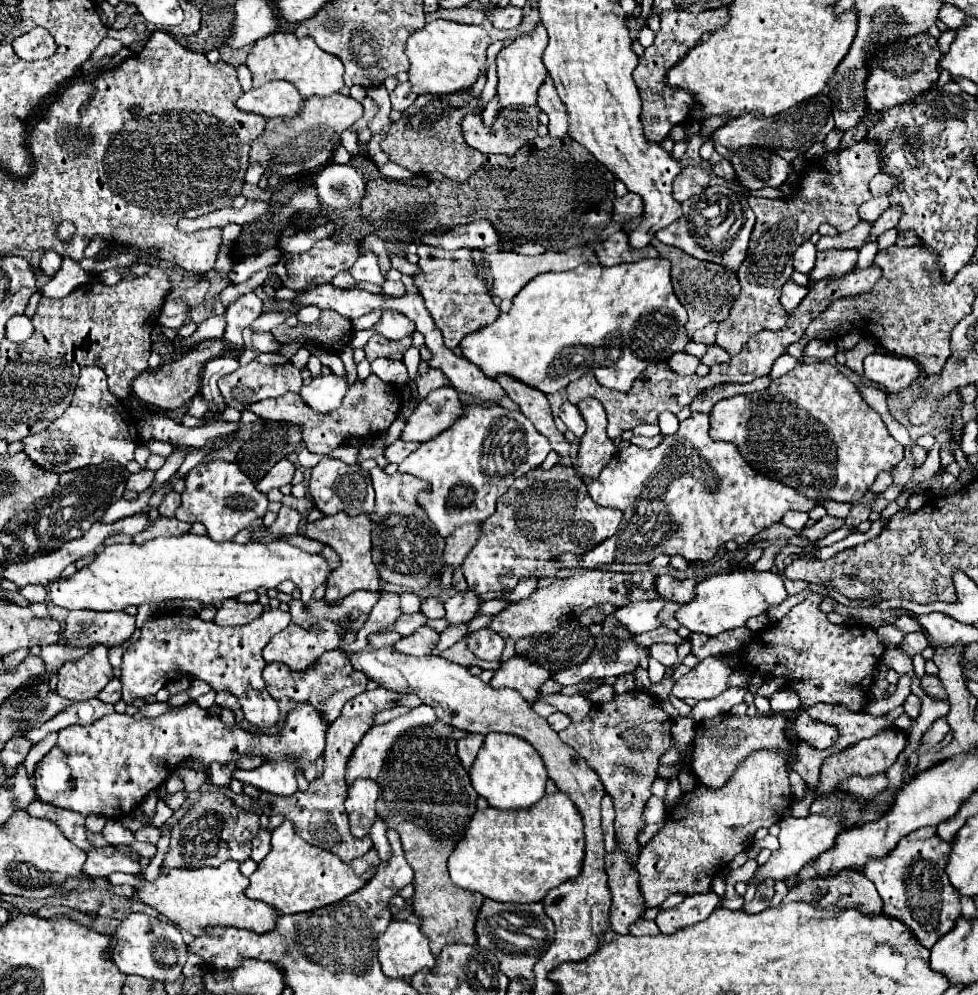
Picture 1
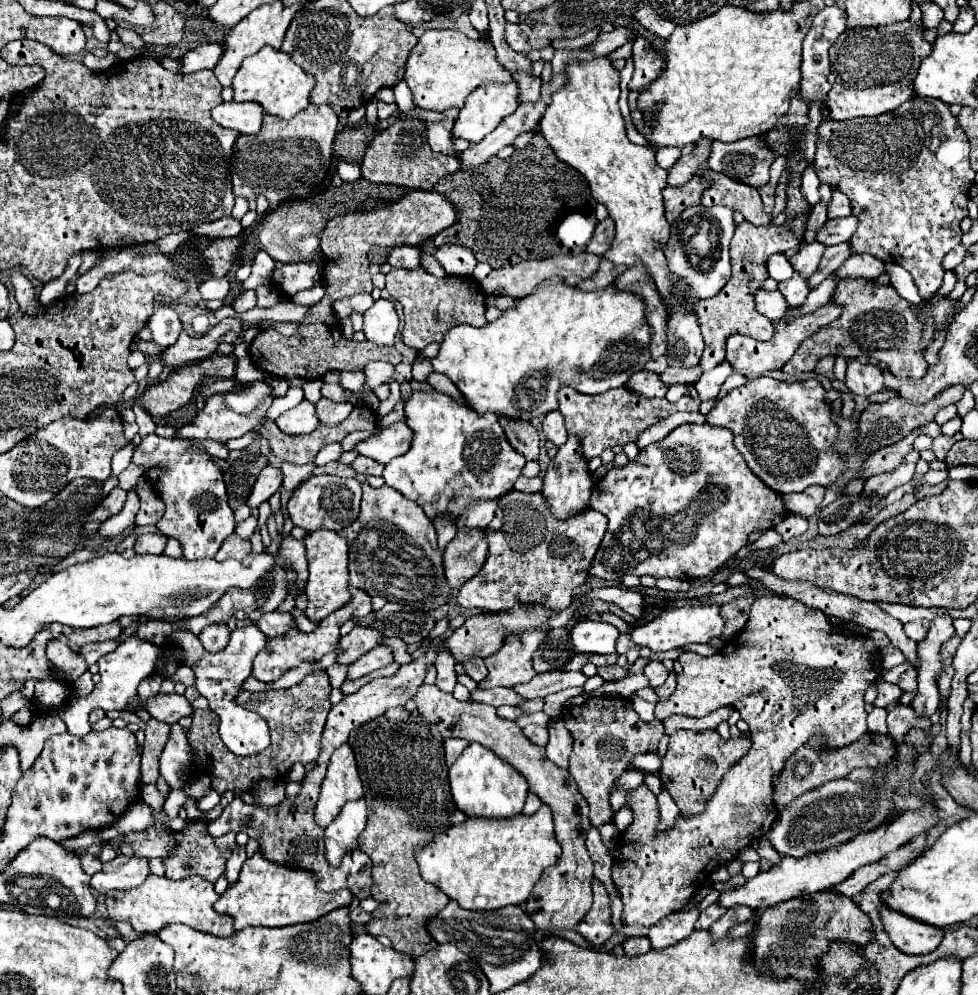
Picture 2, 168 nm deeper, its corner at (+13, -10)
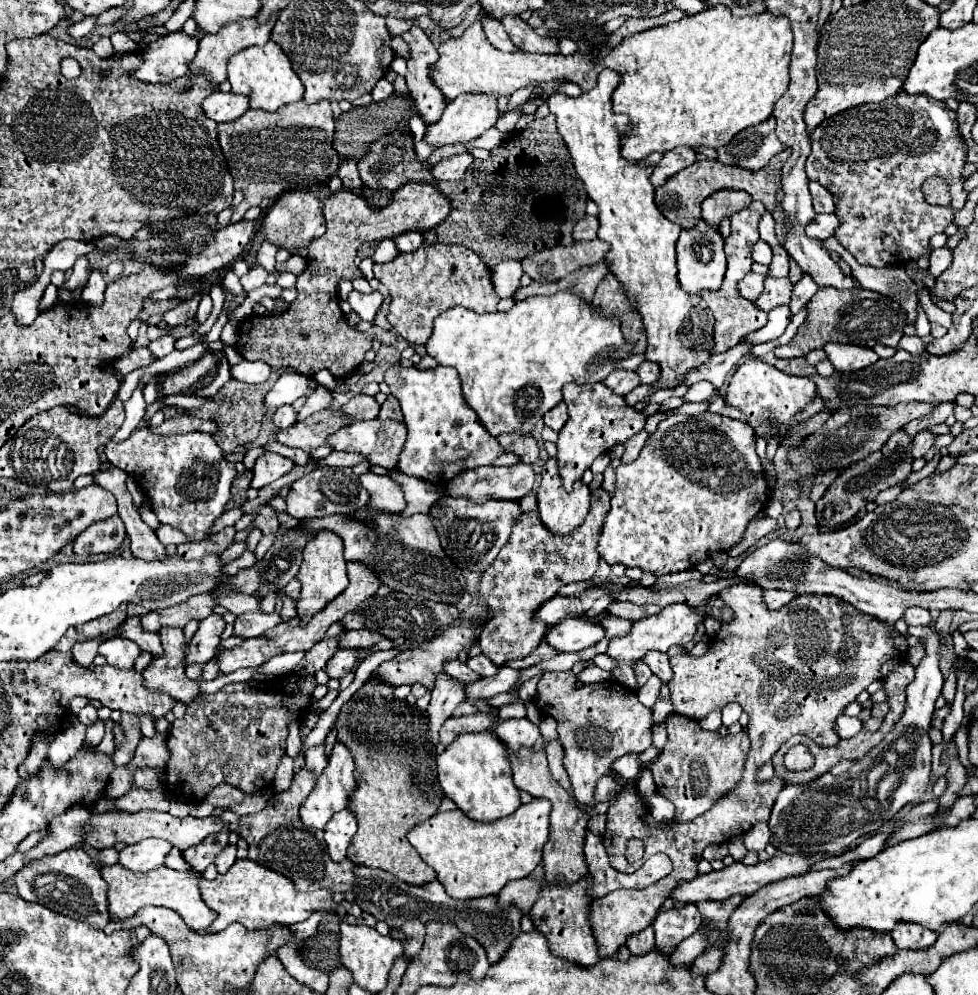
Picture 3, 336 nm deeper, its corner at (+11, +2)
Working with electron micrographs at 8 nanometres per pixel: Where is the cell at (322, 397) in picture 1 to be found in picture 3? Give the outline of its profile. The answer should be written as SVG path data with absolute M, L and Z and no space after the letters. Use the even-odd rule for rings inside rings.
M281 405L275 413L273 413L273 423L279 429L287 429L297 421L297 411L291 405Z

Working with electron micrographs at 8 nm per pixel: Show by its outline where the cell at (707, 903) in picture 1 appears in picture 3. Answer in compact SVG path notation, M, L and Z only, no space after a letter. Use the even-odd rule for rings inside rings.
M683 905L671 911L661 911L655 917L655 945L657 947L677 947L679 939L689 937L701 925L701 915L695 905Z

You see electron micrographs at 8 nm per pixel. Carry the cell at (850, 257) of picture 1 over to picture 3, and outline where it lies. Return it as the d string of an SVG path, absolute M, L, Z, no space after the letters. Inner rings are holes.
M767 277L765 291L755 301L755 305L763 311L771 311L775 305L785 305L791 299L791 289L793 289L793 283L789 281L789 277L783 277L783 279Z

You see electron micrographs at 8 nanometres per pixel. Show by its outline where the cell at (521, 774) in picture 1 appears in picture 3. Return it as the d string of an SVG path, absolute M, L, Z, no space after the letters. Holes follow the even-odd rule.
M493 731L459 735L437 757L437 777L445 795L475 821L495 821L521 807L521 797L513 783L507 751Z

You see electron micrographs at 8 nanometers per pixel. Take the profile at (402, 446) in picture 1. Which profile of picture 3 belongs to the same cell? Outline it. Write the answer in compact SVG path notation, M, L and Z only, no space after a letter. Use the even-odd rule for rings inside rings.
M333 451L329 457L321 459L319 465L329 465L329 467L353 467L361 461L367 461L363 459L363 455L355 455L355 453L349 453L349 451Z

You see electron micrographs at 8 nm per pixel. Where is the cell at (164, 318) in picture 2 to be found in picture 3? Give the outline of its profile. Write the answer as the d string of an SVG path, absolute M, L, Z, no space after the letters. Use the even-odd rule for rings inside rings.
M165 333L165 335L161 335L161 337L157 337L155 341L151 341L149 343L149 349L151 349L151 353L155 355L155 357L165 357L167 353L171 353L173 349L175 349L175 337L173 337L173 333Z

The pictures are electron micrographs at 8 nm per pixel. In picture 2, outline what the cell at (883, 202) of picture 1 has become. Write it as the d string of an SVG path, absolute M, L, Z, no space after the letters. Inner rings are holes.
M853 215L843 219L831 219L825 221L825 225L817 231L817 241L823 245L847 243L855 229L857 229L857 219L853 219Z

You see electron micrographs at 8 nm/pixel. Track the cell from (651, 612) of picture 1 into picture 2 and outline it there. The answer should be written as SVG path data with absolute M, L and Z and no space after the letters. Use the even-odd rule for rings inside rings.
M591 619L577 621L569 629L571 651L573 653L599 653L599 655L613 653L617 635L619 631L609 623L591 621Z

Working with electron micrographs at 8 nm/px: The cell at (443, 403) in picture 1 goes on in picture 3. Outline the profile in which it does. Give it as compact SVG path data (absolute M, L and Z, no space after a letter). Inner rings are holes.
M371 419L357 421L335 435L329 437L329 443L335 451L353 451L363 453L369 463L381 465L385 469L395 469L397 457L403 449L407 427L403 421L395 419Z

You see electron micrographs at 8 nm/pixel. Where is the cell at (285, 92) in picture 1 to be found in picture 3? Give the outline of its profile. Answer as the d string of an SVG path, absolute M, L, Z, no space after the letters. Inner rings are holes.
M217 91L211 93L201 107L209 119L223 123L223 121L235 121L241 115L245 115L245 111L249 109L249 99L245 95Z

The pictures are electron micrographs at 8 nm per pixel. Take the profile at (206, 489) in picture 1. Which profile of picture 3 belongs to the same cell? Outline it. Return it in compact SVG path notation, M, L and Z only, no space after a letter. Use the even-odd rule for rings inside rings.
M145 427L133 431L131 437L121 443L109 441L105 455L111 465L123 469L143 487L157 519L183 531L191 541L203 541L211 535L215 519L225 511L231 481L237 475L235 465L223 457L221 447L209 433L155 435Z

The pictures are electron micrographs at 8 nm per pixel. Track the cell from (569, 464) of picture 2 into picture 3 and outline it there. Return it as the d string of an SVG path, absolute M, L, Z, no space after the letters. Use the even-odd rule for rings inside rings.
M551 457L543 465L543 481L537 489L537 507L539 515L547 529L551 529L555 535L567 535L579 523L583 523L587 511L589 511L589 499L591 489L583 479L575 481L573 491L563 491L559 483L559 467L555 463L555 457Z

